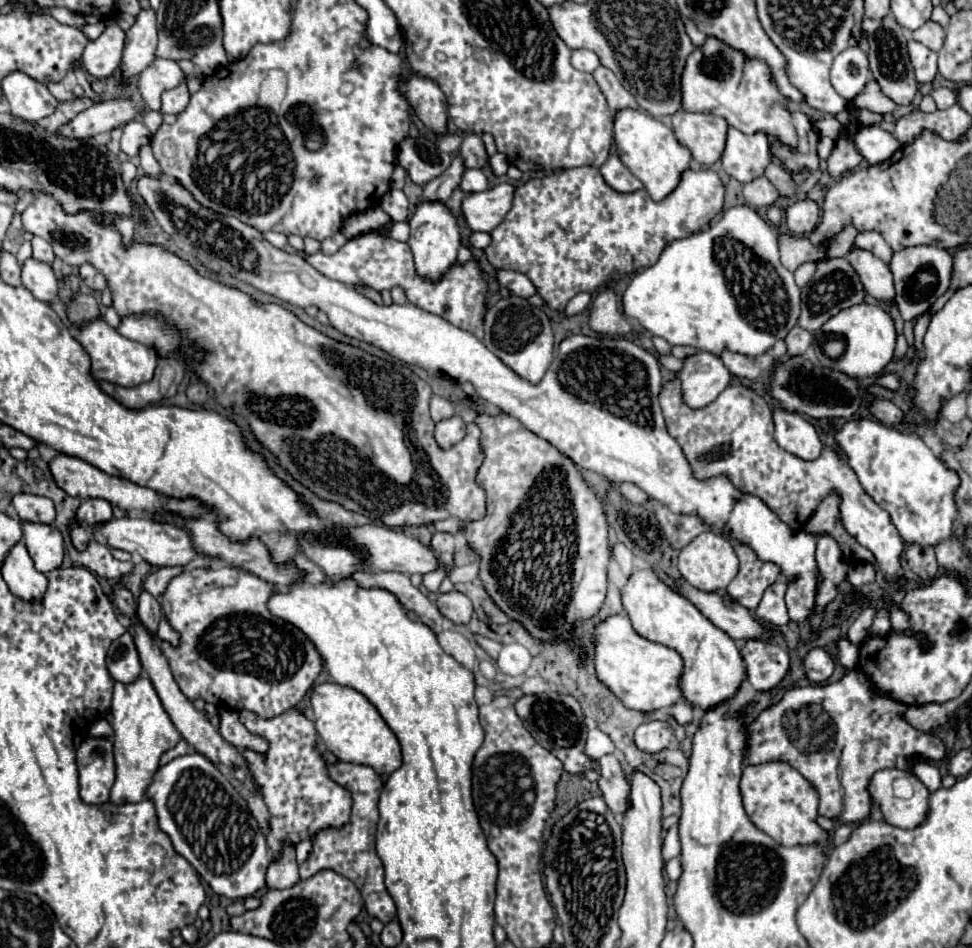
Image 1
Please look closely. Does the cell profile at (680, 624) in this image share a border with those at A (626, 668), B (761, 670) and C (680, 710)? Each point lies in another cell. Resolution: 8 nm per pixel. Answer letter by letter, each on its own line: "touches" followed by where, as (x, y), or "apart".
A: touches (663, 645)
B: touches (743, 661)
C: touches (687, 702)

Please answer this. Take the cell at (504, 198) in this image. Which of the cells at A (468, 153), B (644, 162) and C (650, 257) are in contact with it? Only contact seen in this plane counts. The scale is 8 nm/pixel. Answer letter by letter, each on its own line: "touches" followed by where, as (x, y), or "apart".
A: apart
B: apart
C: touches (509, 210)

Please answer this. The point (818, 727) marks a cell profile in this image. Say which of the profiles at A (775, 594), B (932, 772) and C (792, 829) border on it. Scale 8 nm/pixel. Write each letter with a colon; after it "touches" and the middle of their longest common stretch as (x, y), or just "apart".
A: apart
B: touches (919, 760)
C: touches (797, 771)

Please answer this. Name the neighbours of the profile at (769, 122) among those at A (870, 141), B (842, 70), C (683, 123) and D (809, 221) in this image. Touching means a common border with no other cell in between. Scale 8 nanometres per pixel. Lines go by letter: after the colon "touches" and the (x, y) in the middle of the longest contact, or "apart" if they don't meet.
A: apart
B: apart
C: touches (707, 113)
D: apart

